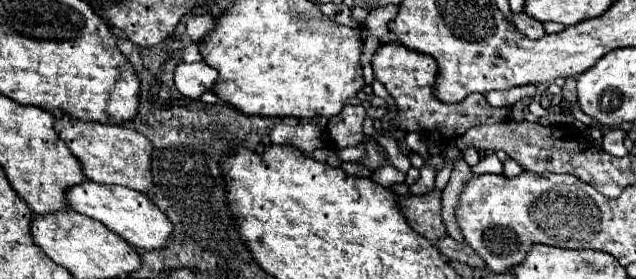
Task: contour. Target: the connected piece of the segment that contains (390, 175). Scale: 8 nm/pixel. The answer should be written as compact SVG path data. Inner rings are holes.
M385 161L385 165L381 165L375 173L373 173L373 181L383 185L383 187L391 187L395 183L403 183L405 181L405 175L401 171L397 171L391 163Z

